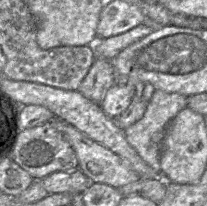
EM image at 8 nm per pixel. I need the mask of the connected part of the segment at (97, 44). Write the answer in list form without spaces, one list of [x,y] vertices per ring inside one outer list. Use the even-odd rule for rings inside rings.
[[[142,24],[125,33],[109,38],[98,38],[90,46],[95,52],[96,59],[114,59],[122,50],[132,43],[144,38],[154,31],[152,26]]]

